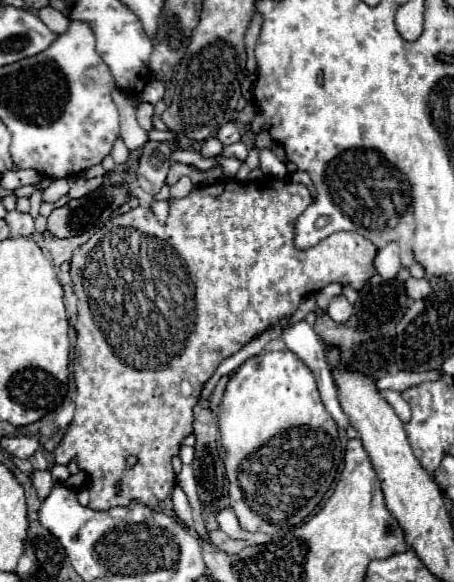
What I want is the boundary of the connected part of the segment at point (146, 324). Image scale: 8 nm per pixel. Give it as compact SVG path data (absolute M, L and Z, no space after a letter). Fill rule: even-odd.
M259 178L249 182L237 182L237 180L219 180L215 184L193 188L185 198L171 198L169 200L169 216L161 224L151 208L137 206L129 210L127 214L121 214L113 218L109 224L99 228L83 246L79 246L71 260L71 286L77 294L77 342L75 342L75 360L73 360L73 376L77 386L77 398L75 398L75 418L69 424L63 440L55 448L53 456L55 462L71 462L77 460L79 468L89 476L89 508L93 510L109 510L115 506L129 506L131 502L143 502L143 506L151 506L153 510L169 496L169 492L175 488L175 472L171 468L171 458L179 454L181 442L185 436L193 432L193 406L201 398L201 388L211 378L211 370L217 370L217 366L227 358L233 356L237 350L241 350L253 336L261 334L265 328L273 326L283 316L289 316L297 310L299 302L307 298L313 292L319 292L331 282L339 284L351 284L355 290L361 290L365 282L375 274L375 254L377 246L355 232L337 232L327 238L323 238L317 246L309 250L297 250L293 246L293 226L297 216L311 204L309 190L293 180L277 180L277 178ZM135 456L137 464L133 468L127 468L127 458Z

